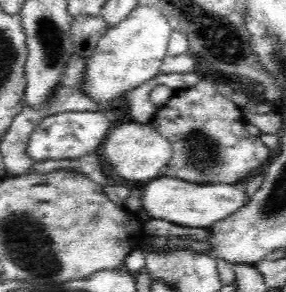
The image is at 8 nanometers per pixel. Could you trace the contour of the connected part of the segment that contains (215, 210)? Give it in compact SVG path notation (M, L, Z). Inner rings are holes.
M159 176L151 180L147 186L143 186L140 201L142 210L149 219L166 220L173 224L197 228L210 227L246 203L243 191L237 185L199 186L167 176Z

